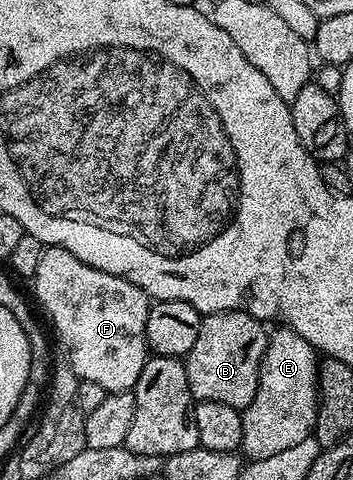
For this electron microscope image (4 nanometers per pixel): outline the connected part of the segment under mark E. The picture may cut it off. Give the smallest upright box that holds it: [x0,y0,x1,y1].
[242,326,319,461]

